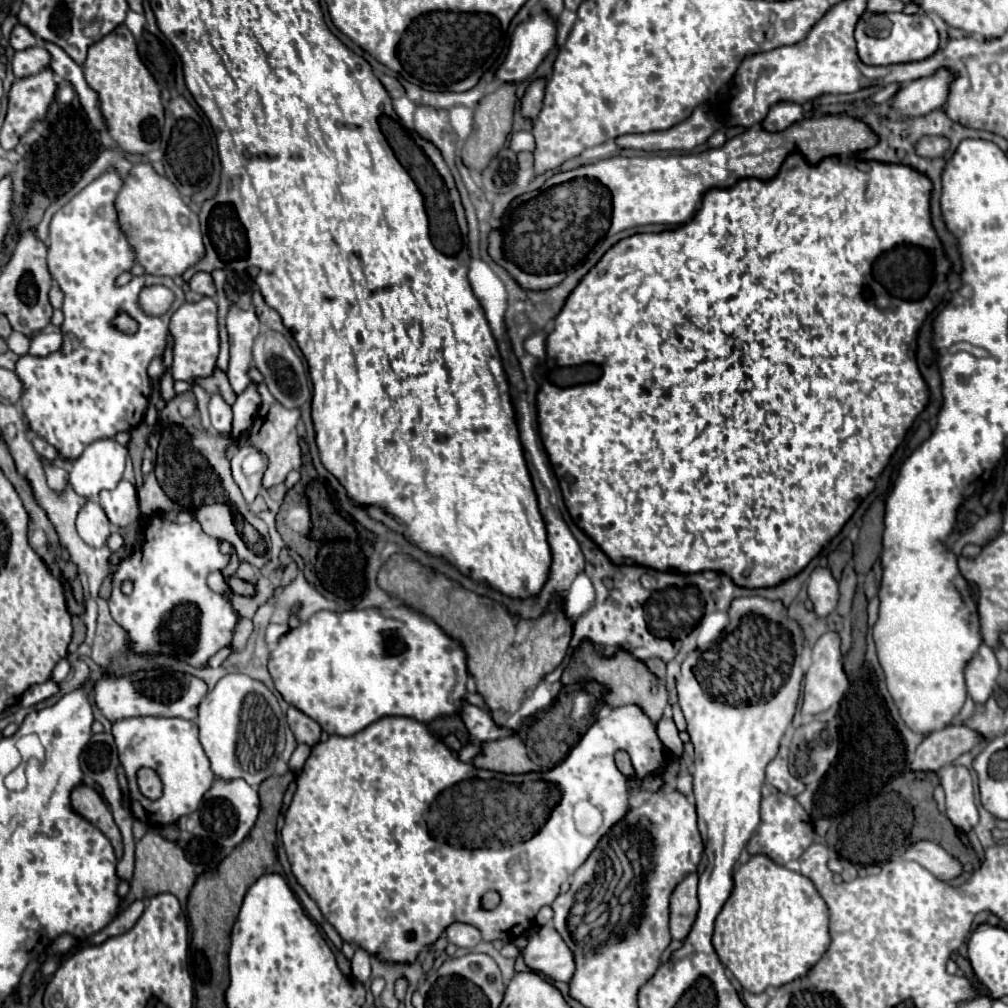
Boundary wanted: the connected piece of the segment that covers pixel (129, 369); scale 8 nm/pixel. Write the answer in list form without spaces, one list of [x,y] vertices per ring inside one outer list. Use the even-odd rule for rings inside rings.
[[[109,169],[105,175],[101,175],[101,177],[95,179],[93,183],[89,183],[81,193],[77,193],[67,205],[63,205],[63,207],[53,215],[51,225],[49,225],[49,257],[47,257],[47,263],[49,263],[49,273],[51,273],[51,277],[57,281],[57,285],[59,285],[61,291],[65,293],[65,301],[63,301],[63,315],[65,315],[65,321],[63,321],[63,325],[61,325],[63,347],[61,347],[59,351],[51,353],[51,355],[45,355],[45,357],[23,355],[23,357],[17,361],[17,369],[15,369],[17,375],[19,375],[19,379],[23,381],[23,387],[25,387],[23,397],[21,397],[21,407],[23,407],[23,415],[25,415],[25,421],[27,421],[27,425],[29,425],[29,429],[31,429],[33,433],[37,433],[41,439],[45,439],[49,445],[53,445],[53,447],[59,451],[59,457],[65,459],[65,461],[77,459],[77,455],[81,455],[81,451],[83,451],[89,443],[93,443],[93,441],[97,441],[97,439],[103,439],[103,437],[115,437],[115,435],[121,433],[121,431],[131,431],[131,429],[135,429],[135,427],[143,421],[143,413],[145,413],[145,407],[147,407],[149,395],[151,395],[151,379],[149,379],[149,375],[147,375],[147,367],[149,367],[149,363],[151,363],[155,357],[163,357],[165,345],[167,345],[167,327],[169,327],[169,319],[171,319],[173,311],[177,311],[177,309],[185,303],[183,291],[173,283],[171,277],[149,277],[149,285],[165,285],[165,287],[169,287],[169,289],[175,293],[175,301],[173,301],[171,309],[169,309],[167,313],[163,313],[163,315],[157,315],[157,317],[147,315],[147,313],[141,309],[141,305],[139,305],[139,293],[141,293],[141,289],[147,287],[147,285],[115,287],[115,279],[117,279],[123,271],[129,271],[129,269],[135,265],[135,261],[133,261],[135,255],[133,255],[133,251],[131,251],[131,247],[129,247],[129,243],[127,243],[125,233],[123,233],[123,231],[119,229],[119,225],[117,225],[117,213],[115,213],[115,207],[113,207],[115,197],[117,197],[117,193],[119,193],[121,187],[123,187],[121,177],[119,177],[113,169]],[[117,311],[127,311],[133,319],[137,319],[139,331],[137,331],[135,335],[125,335],[125,333],[113,329],[111,319],[115,317]]]

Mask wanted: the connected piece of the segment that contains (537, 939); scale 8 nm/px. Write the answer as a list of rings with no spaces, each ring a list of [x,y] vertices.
[[[543,925],[535,935],[531,935],[523,959],[531,971],[545,975],[549,981],[569,983],[575,973],[575,963],[569,947],[549,925]]]

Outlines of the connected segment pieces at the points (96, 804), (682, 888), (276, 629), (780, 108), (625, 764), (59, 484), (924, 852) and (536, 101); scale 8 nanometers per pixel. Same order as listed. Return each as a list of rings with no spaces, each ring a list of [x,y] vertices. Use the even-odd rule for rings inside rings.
[[[81,785],[71,793],[71,805],[81,817],[85,817],[93,827],[97,827],[111,841],[111,845],[115,849],[115,855],[121,857],[123,855],[121,833],[119,833],[119,829],[113,821],[113,815],[109,811],[109,807],[101,799],[101,795],[95,789],[91,789],[87,785]]]
[[[691,873],[677,885],[671,895],[671,935],[677,941],[685,941],[685,935],[689,935],[697,919],[697,883],[699,875]]]
[[[269,625],[269,627],[265,629],[265,643],[267,643],[267,645],[277,643],[277,639],[279,639],[283,633],[287,633],[287,631],[289,631],[287,625]]]
[[[777,103],[771,107],[769,115],[763,119],[761,127],[769,133],[777,133],[777,131],[783,131],[785,127],[793,125],[795,121],[799,121],[803,115],[801,115],[801,105],[795,105],[795,103]]]
[[[617,751],[617,769],[625,775],[625,777],[635,777],[635,769],[631,765],[631,759],[625,751]]]
[[[43,461],[43,467],[45,467],[45,473],[47,473],[47,485],[49,485],[57,495],[63,495],[65,487],[67,487],[69,473],[67,473],[65,469],[53,467],[51,461]]]
[[[919,841],[919,843],[915,843],[903,855],[903,859],[917,861],[919,865],[923,865],[927,871],[931,871],[941,881],[951,881],[951,879],[963,875],[963,871],[965,871],[963,863],[959,859],[955,859],[941,845],[931,843],[931,841]]]
[[[537,79],[537,81],[531,83],[531,87],[527,89],[525,99],[523,99],[523,115],[525,115],[525,117],[535,119],[535,115],[539,113],[541,103],[543,103],[543,89],[545,89],[545,81],[543,81],[543,79]]]

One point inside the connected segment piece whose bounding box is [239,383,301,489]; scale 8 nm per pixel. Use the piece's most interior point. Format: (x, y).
(273, 432)

